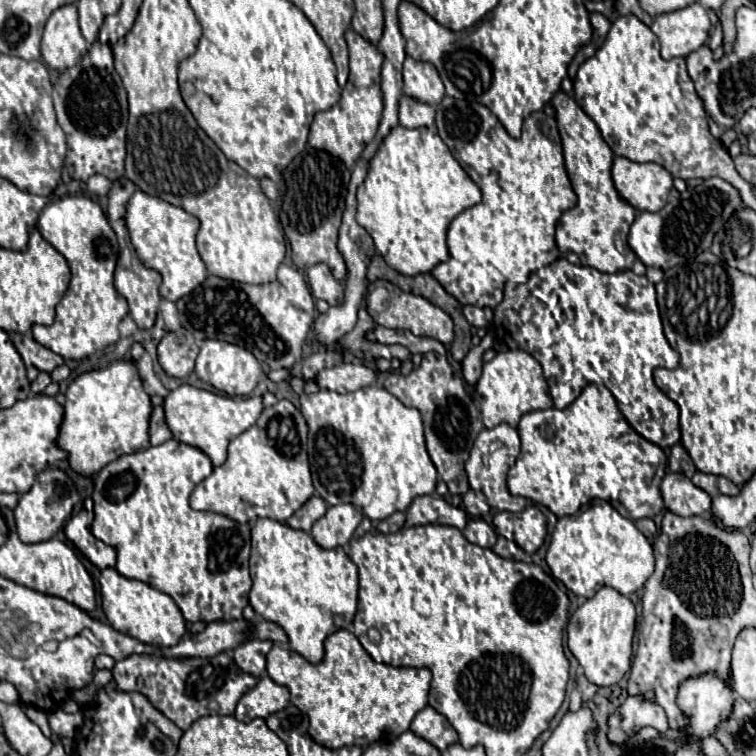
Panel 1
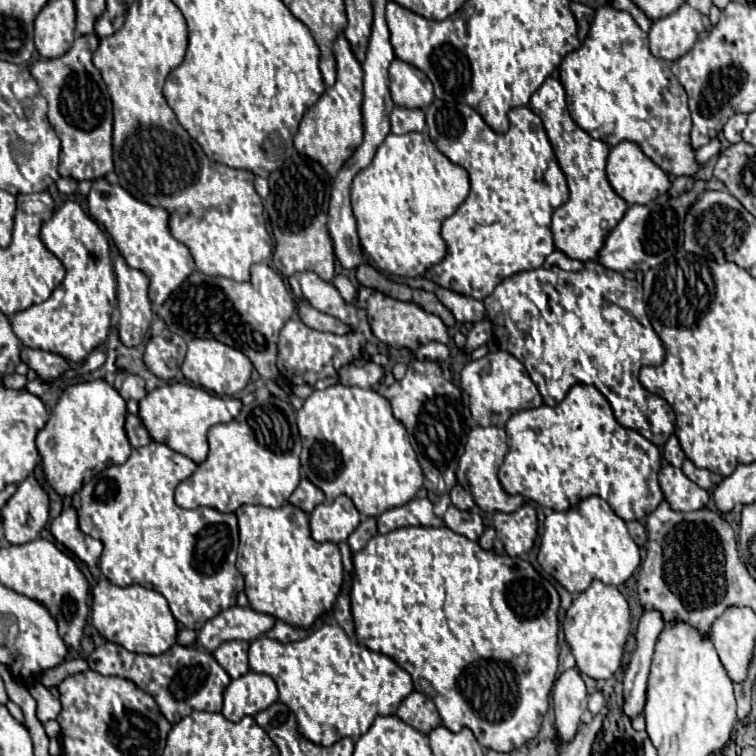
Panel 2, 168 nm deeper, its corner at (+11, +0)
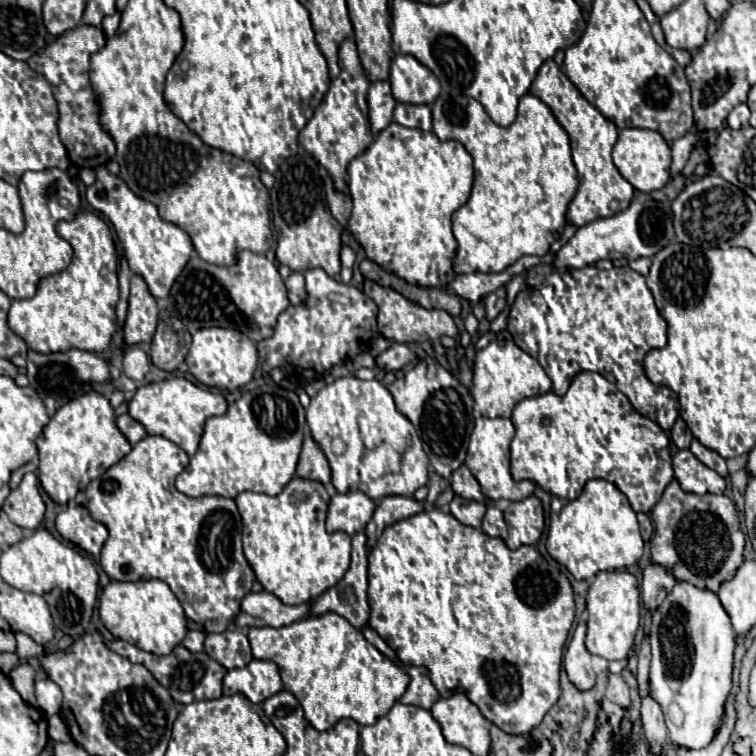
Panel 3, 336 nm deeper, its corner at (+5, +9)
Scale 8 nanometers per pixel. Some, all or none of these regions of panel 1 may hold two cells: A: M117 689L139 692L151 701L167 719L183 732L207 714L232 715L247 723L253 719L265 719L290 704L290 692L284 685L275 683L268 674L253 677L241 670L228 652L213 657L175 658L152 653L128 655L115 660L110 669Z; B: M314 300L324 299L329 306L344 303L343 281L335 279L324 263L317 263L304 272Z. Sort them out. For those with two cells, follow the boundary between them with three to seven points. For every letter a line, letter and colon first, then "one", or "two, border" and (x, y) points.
A: two, border (258, 678), (254, 686), (238, 700), (235, 705), (234, 715)
B: one

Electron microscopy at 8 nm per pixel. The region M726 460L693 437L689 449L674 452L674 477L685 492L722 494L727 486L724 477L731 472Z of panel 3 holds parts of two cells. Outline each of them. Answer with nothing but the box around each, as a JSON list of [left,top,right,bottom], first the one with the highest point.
[[689,437,731,477],[673,449,726,495]]

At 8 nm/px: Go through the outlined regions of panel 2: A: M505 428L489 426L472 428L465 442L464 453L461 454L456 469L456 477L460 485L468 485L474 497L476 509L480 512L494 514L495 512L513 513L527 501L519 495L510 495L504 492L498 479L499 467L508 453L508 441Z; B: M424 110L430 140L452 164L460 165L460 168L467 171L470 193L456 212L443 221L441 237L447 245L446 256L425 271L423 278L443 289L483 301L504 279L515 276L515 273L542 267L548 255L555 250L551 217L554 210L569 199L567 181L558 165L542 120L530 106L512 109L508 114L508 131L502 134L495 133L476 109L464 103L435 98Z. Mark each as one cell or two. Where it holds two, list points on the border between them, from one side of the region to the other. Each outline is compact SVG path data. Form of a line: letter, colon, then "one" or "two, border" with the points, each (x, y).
A: one
B: one

